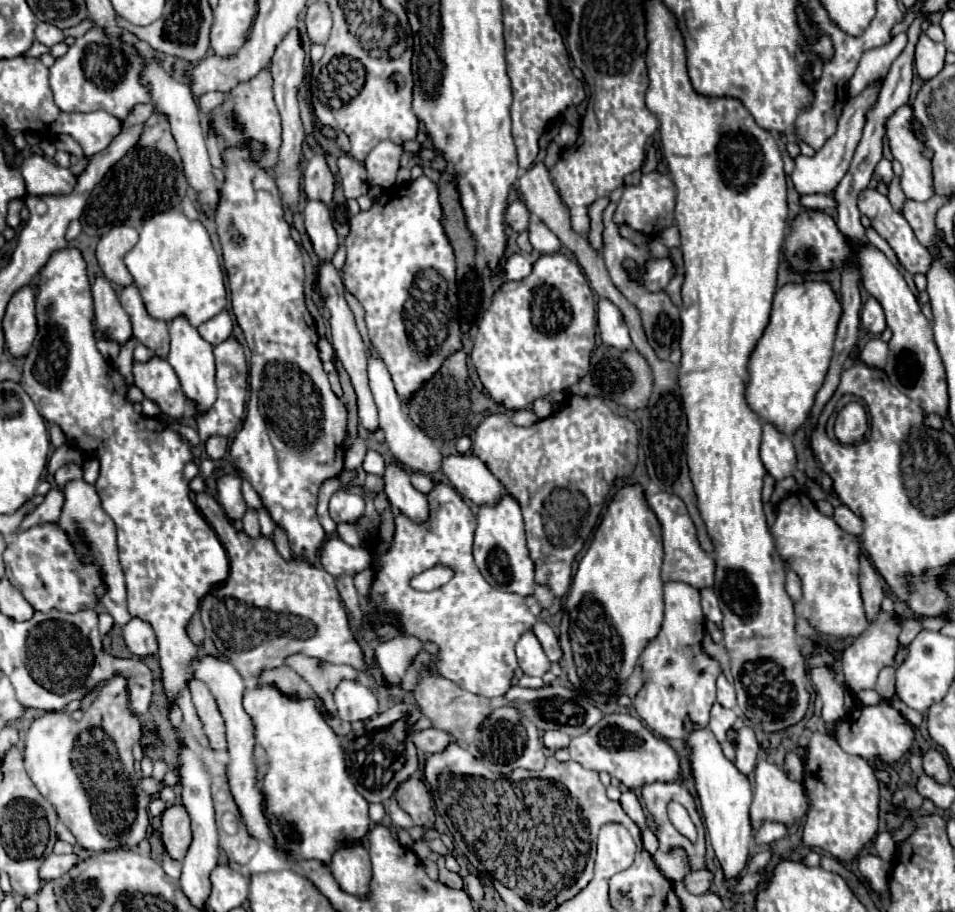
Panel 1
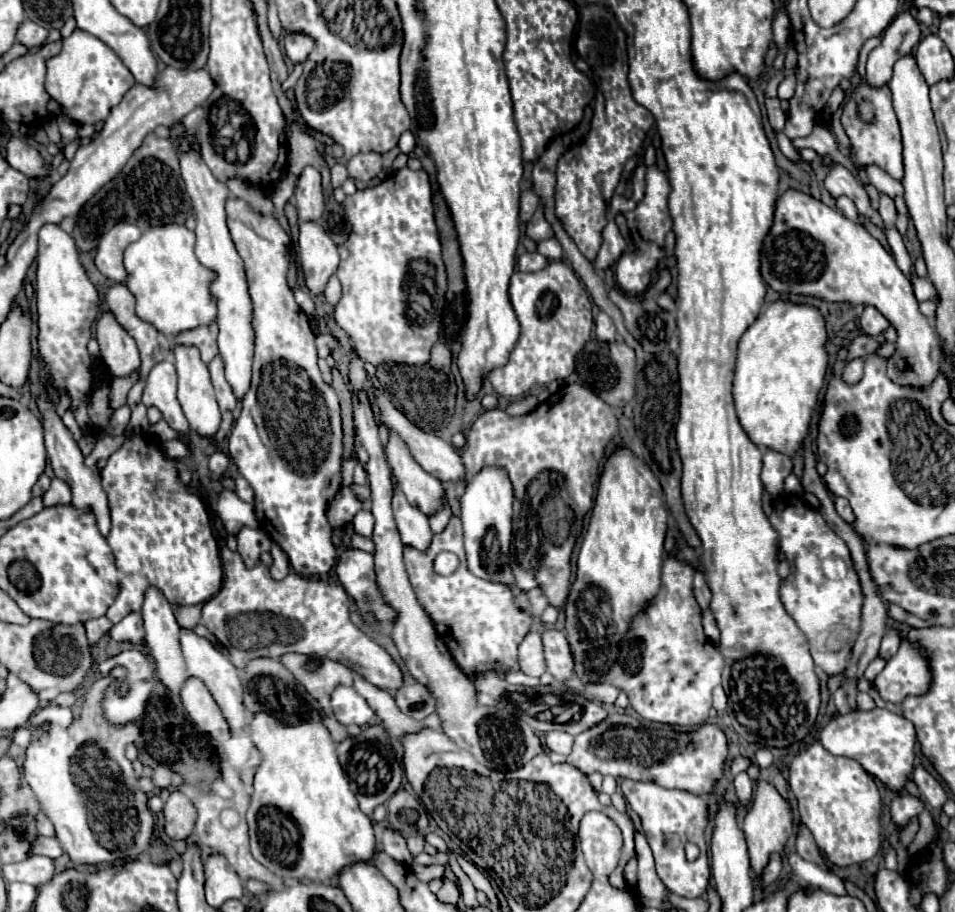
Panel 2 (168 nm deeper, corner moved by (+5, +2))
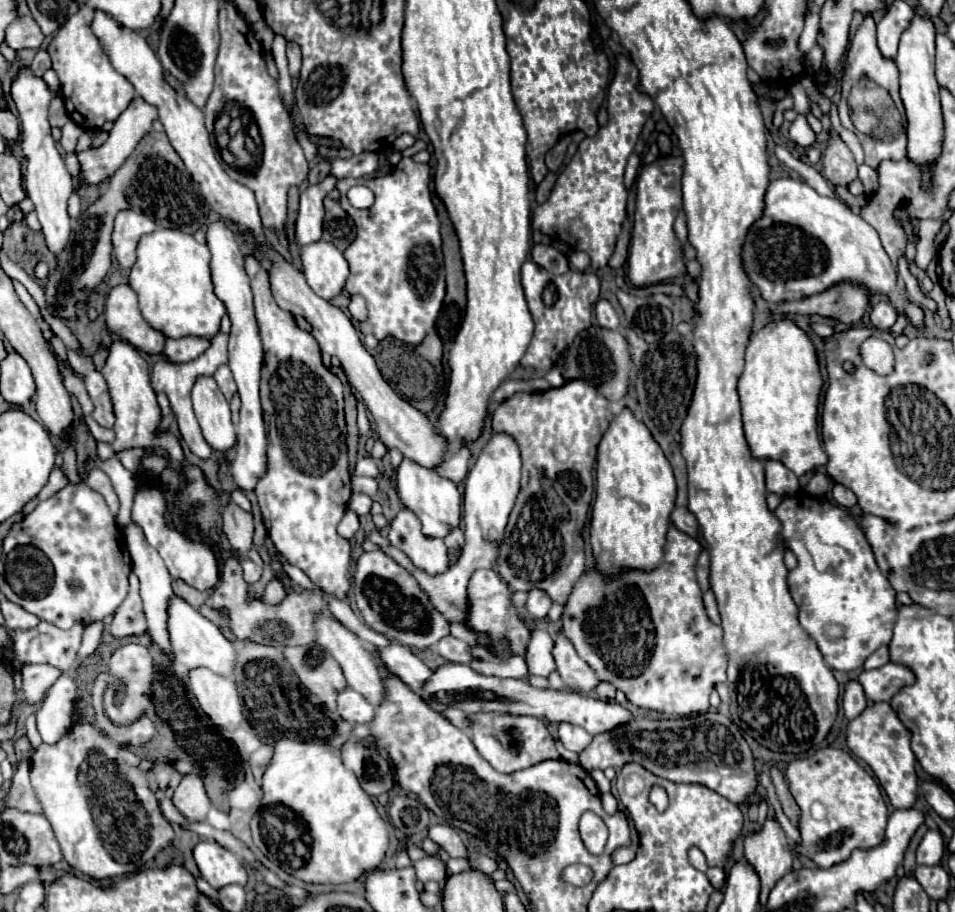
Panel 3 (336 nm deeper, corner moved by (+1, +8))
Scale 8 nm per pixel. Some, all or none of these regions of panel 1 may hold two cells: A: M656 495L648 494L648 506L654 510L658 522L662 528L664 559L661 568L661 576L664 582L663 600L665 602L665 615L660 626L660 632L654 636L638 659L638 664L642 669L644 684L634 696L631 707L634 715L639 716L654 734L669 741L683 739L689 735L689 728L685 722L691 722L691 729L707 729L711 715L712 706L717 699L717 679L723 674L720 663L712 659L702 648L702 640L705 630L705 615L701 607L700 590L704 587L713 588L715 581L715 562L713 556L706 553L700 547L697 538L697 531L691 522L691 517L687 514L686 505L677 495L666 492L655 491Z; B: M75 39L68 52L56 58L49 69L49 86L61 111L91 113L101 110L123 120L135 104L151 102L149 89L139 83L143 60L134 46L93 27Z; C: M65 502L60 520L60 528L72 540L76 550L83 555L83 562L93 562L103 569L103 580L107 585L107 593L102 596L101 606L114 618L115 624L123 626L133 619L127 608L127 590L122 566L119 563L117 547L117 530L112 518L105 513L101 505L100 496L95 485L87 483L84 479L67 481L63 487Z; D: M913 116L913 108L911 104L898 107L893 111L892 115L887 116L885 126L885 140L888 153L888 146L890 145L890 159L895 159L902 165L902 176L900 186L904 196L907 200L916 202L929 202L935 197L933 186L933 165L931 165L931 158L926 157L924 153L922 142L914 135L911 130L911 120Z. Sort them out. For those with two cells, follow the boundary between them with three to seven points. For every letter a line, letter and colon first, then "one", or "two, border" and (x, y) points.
A: two, border (664, 582), (671, 579), (681, 580), (695, 586), (699, 590)
B: one
C: one
D: one

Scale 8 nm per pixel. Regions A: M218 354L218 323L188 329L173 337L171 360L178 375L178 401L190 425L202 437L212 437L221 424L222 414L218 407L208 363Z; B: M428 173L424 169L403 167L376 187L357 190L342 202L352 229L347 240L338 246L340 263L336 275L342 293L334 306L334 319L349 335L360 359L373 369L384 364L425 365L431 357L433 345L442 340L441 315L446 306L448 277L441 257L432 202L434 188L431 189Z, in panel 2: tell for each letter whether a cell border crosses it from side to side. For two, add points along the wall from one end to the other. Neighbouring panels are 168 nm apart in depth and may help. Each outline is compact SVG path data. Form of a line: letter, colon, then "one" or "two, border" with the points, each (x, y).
A: two, border (173, 343), (192, 344), (200, 353), (201, 359), (207, 364)
B: one

